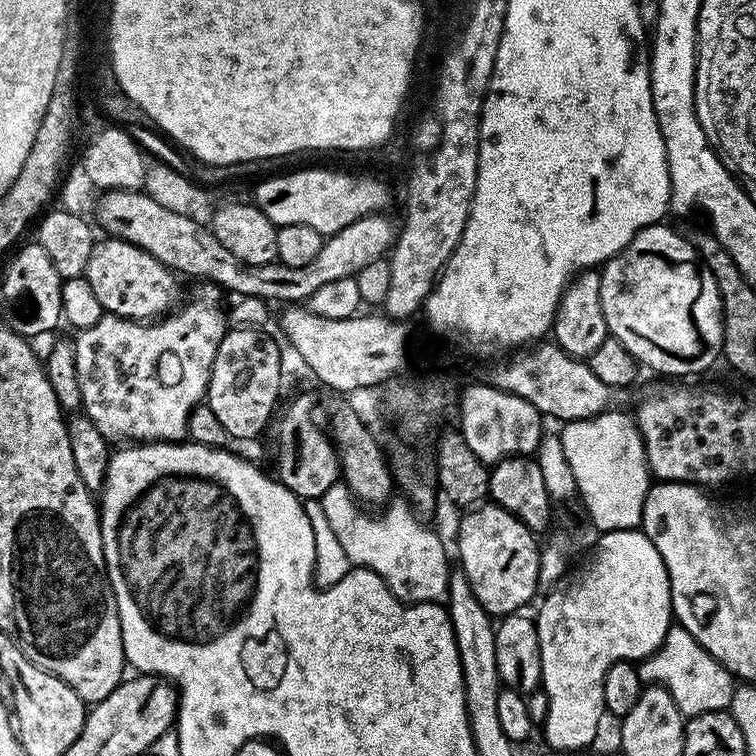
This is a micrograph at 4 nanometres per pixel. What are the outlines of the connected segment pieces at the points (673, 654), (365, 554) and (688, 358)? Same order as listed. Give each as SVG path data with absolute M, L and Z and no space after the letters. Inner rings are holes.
M672 626L661 646L638 664L645 685L665 688L685 718L707 712L722 712L731 705L734 677L682 627Z
M342 482L326 490L321 496L321 504L333 533L337 535L342 550L345 551L349 565L376 572L386 582L387 588L401 600L401 603L427 603L431 600L440 600L447 595L448 577L451 569L448 568L448 556L441 538L432 530L426 528L418 519L417 513L407 499L395 497L383 509L381 515L366 514L351 492Z
M661 222L646 226L640 233L628 243L624 248L613 256L611 260L603 265L600 272L602 282L602 314L606 318L611 339L622 342L626 350L644 367L653 368L656 372L661 372L664 376L692 376L695 372L704 372L721 355L724 346L724 311L722 302L718 294L718 282L714 282L714 274L710 274L708 267L702 262L702 258L696 253L696 248L689 242L687 235L675 232L672 228L667 228L667 223Z

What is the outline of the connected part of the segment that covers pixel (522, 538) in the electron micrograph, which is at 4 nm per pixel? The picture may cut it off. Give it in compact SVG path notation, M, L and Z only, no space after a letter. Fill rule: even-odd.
M485 502L463 513L456 532L456 548L460 551L459 567L474 590L474 598L493 618L519 613L538 596L538 566L541 545L532 532L514 514L498 504ZM536 596L536 597L535 597Z

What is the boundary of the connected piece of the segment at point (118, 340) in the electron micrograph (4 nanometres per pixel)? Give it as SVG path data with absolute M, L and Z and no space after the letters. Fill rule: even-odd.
M209 282L196 284L192 297L185 299L175 310L167 316L157 319L155 322L141 322L138 320L128 320L124 316L113 316L105 314L94 326L79 329L74 336L74 347L76 349L76 369L78 370L78 382L82 390L82 412L102 430L102 434L110 442L180 442L188 435L188 419L196 408L197 404L205 399L208 390L208 379L210 370L214 366L214 354L218 354L218 346L222 338L228 332L230 321L224 313L224 300L221 289Z

